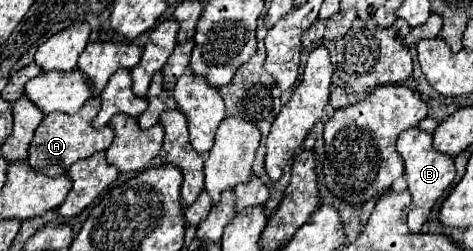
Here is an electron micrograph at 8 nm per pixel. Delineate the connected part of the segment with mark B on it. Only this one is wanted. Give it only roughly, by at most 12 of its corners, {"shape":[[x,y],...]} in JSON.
{"shape":[[409,127],[397,139],[411,191],[409,231],[419,233],[455,179],[433,133]]}

